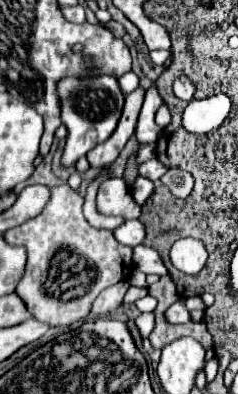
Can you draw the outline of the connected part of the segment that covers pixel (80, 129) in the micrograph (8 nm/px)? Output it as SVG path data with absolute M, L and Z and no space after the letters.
M103 74L99 78L63 78L57 84L57 96L61 102L61 120L67 126L67 142L61 156L61 168L71 168L81 156L93 150L97 144L105 142L117 128L123 112L123 92L117 78Z

